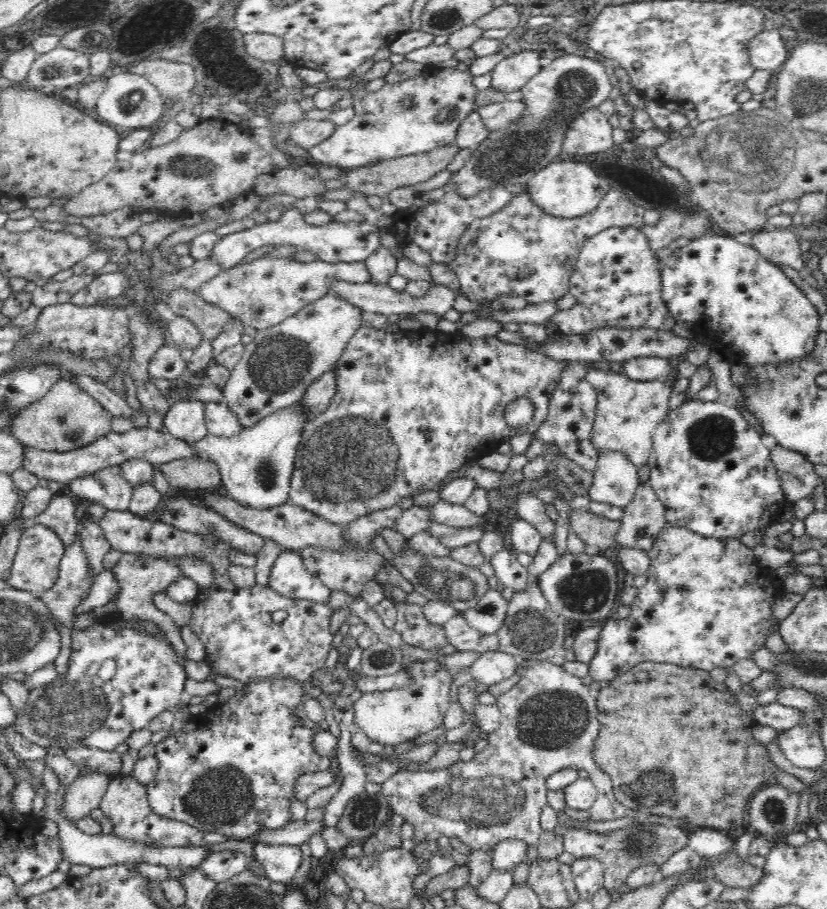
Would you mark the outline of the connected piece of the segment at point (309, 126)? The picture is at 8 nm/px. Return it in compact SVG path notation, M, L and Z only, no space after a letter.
M302 119L296 121L290 129L289 139L306 150L320 144L336 130L337 124L328 120Z

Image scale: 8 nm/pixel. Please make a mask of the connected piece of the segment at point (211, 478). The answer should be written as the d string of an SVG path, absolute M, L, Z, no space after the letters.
M202 456L182 458L159 465L172 490L210 489L221 484L221 472L217 463Z

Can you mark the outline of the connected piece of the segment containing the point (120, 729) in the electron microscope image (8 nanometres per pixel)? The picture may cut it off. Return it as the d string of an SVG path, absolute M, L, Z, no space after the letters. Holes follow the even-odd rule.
M140 619L123 620L120 625L107 626L93 623L84 629L74 629L71 632L72 652L69 658L69 671L65 677L58 676L53 683L29 690L25 712L18 713L16 721L8 728L14 728L33 744L44 748L58 747L64 751L67 748L86 746L100 748L106 752L124 744L136 730L143 730L162 712L174 712L182 700L186 698L184 682L186 671L180 663L176 649L172 647L166 635L154 635L142 631L138 624ZM114 659L116 673L110 680L103 681L98 676L102 662Z

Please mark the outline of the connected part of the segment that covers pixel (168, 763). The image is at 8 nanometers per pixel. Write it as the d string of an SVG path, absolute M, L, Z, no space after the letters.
M270 677L263 681L256 681L245 685L243 690L236 691L233 698L226 700L226 702L217 703L213 708L208 708L206 712L192 716L179 732L175 735L163 739L156 745L156 759L159 762L157 776L146 785L147 796L149 799L149 808L160 815L169 819L179 820L180 822L190 824L194 828L200 829L202 832L217 832L228 836L230 839L244 839L249 840L258 836L262 830L278 830L284 828L286 824L292 822L292 804L297 802L295 794L296 780L306 773L314 773L317 771L326 771L331 767L330 759L322 757L318 754L313 746L313 739L315 738L314 730L310 730L298 716L296 716L296 708L300 706L300 702L306 695L304 692L308 688L307 685L296 681L290 677Z

